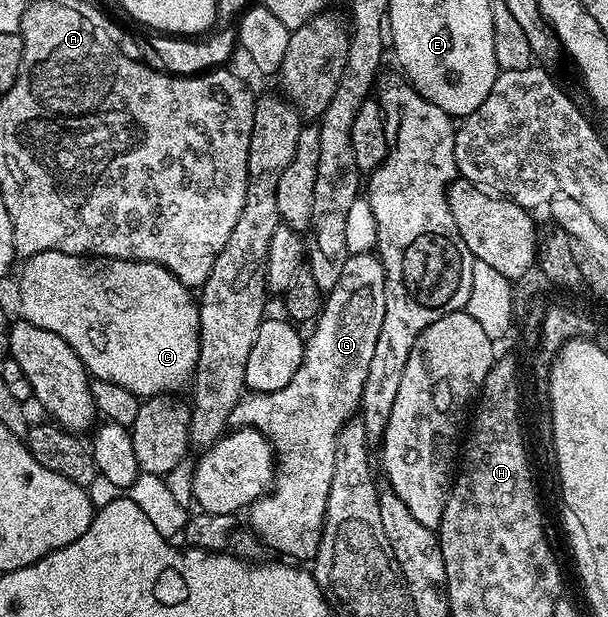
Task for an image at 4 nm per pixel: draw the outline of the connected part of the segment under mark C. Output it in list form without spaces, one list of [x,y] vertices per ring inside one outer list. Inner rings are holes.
[[[45,250],[36,256],[26,257],[22,261],[23,273],[19,276],[19,313],[22,319],[28,320],[33,326],[41,326],[41,330],[53,330],[81,358],[88,373],[96,380],[113,382],[133,395],[146,398],[163,393],[175,394],[178,388],[186,389],[192,383],[193,373],[197,366],[197,354],[199,353],[199,305],[192,289],[183,285],[178,278],[165,266],[157,262],[145,262],[144,260],[122,260],[121,258],[109,258],[108,256],[74,256],[57,250]]]

